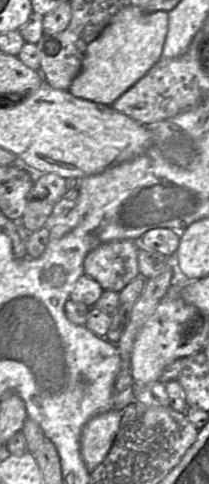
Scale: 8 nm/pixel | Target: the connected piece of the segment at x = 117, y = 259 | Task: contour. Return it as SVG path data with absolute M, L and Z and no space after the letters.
M117 240L103 243L90 251L83 263L84 274L99 283L103 290L119 293L133 279L139 276L138 248L139 241Z

